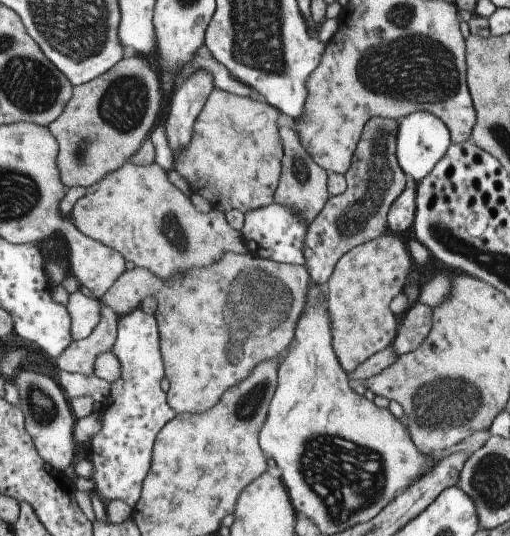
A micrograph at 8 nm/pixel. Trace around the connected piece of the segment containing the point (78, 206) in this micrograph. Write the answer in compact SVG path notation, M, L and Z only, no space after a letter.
M126 162L107 173L74 204L70 219L86 237L115 249L128 263L150 270L163 280L176 277L178 272L212 265L224 252L248 253L243 234L228 224L225 214L214 209L210 213L200 213L191 199L170 183L167 173L156 163L137 166Z

